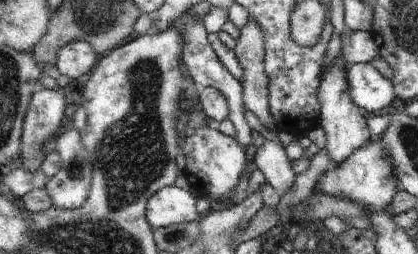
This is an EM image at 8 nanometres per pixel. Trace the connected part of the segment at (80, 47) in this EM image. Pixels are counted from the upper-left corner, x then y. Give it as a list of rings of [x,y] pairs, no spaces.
[[[74,41],[60,49],[55,66],[61,74],[76,80],[94,68],[96,53],[88,41]]]

